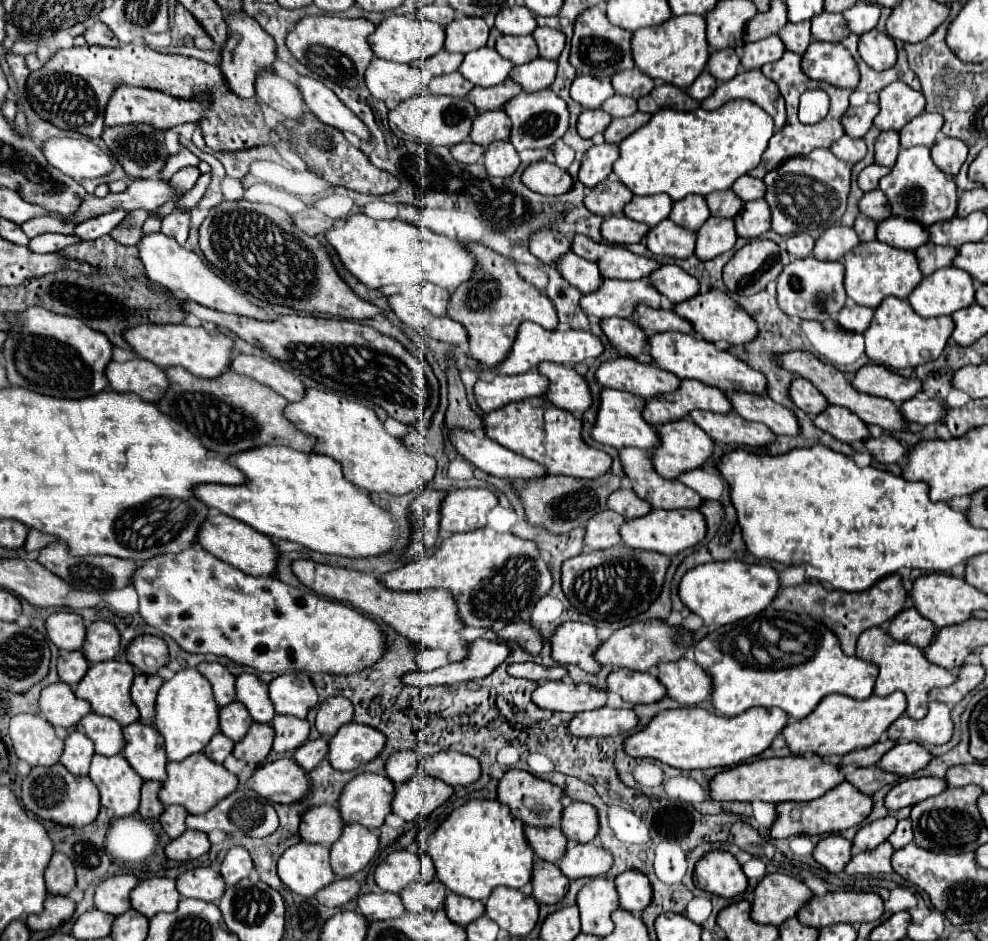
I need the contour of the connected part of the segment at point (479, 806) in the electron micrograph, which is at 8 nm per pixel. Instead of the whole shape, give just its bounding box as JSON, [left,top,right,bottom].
[415,800,534,900]

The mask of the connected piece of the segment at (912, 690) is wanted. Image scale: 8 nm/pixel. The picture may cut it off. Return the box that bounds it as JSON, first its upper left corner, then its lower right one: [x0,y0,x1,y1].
[856,630,958,720]

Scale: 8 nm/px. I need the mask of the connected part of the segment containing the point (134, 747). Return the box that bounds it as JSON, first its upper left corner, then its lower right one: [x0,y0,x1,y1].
[124,722,166,780]

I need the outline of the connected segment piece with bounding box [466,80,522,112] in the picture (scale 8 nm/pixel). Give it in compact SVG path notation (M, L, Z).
M502 82L498 86L488 86L488 88L482 88L482 86L474 86L470 90L470 94L466 96L468 102L472 102L476 106L476 110L480 112L486 112L486 110L498 110L502 108L510 98L514 98L516 94L520 94L520 86L516 82Z

